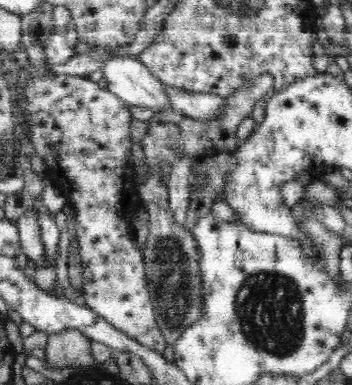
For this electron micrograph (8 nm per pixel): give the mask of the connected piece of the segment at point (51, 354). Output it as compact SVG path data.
M76 329L49 335L45 350L40 353L51 369L94 367L91 340Z

